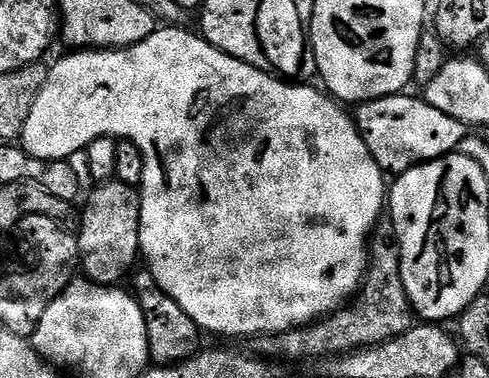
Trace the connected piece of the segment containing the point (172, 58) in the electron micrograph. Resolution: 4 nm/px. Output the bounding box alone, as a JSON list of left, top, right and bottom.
[19,26,387,338]

